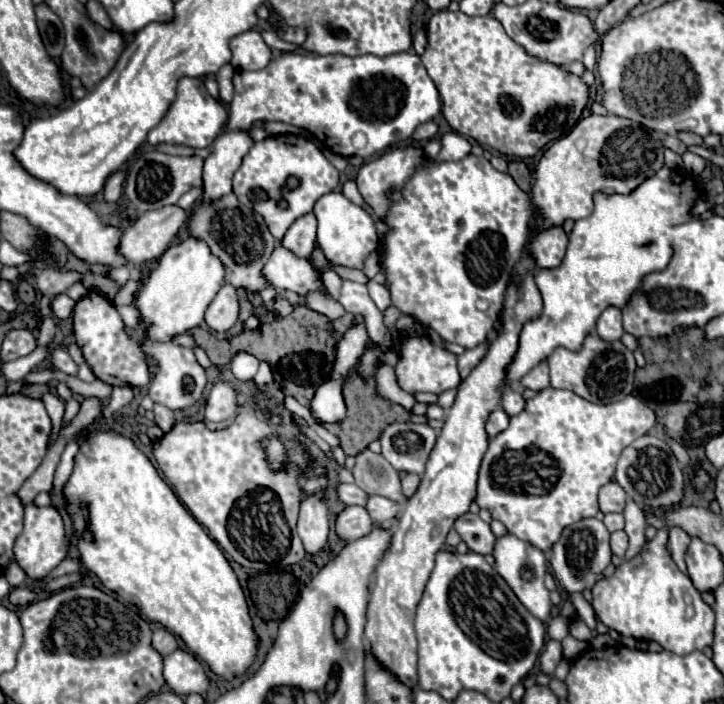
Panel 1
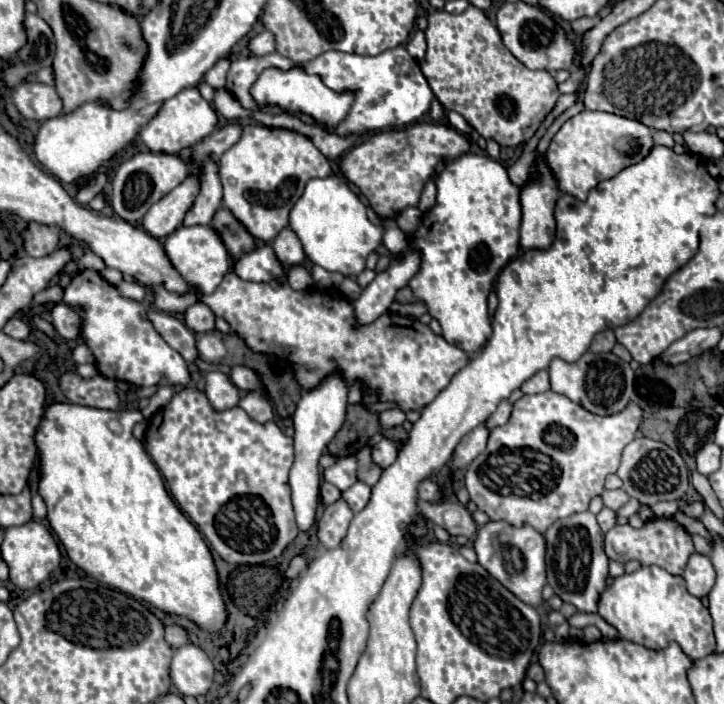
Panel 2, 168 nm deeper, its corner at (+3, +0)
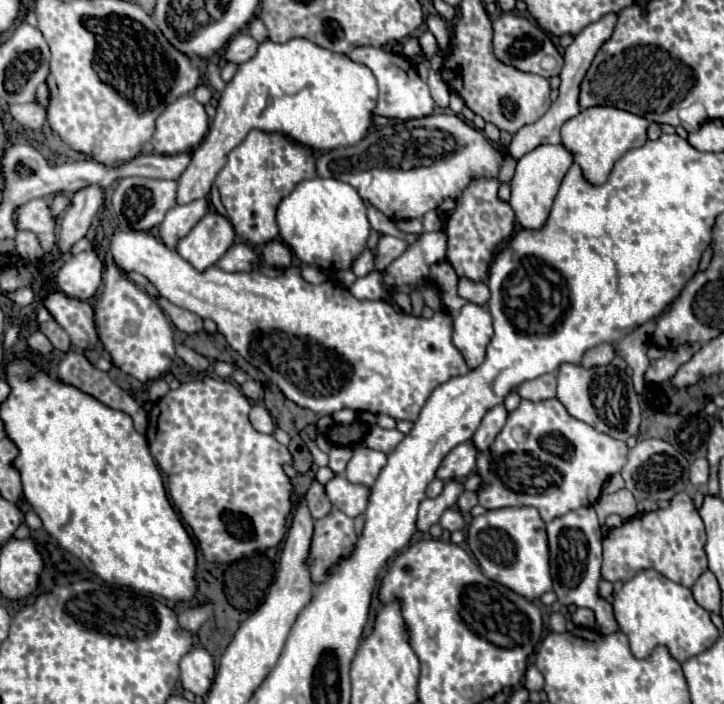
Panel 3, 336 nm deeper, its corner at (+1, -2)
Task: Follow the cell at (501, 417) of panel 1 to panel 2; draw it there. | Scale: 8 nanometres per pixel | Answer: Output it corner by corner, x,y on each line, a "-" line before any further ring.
480,424
478,428
474,428
472,432
468,432
468,436
464,436
464,440
456,446
452,458
450,458
450,468
462,470
466,468
480,452
484,452
486,448
486,440
488,440
490,430
486,428
486,424

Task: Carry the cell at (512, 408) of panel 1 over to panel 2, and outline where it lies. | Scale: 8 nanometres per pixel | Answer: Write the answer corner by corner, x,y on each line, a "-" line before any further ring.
504,400
498,410
486,420
486,428
496,428
496,426
502,426
508,418
510,418
510,412
512,412
512,404
508,400

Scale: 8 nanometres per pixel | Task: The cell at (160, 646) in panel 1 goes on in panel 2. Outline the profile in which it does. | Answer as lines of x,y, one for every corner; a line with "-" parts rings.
172,624
172,626
166,626
166,640
168,640
170,646
180,648
180,646
184,646
188,642
188,634
186,634
186,630
182,626

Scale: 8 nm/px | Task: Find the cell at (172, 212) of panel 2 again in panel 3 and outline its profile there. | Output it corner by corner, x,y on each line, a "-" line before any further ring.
294,38
286,44
264,40
256,56
240,64
232,82
226,84
226,90
222,92
222,98
218,102
210,132
206,134
204,142
194,150
188,168
178,178
176,204
190,204
198,198
208,196
216,180
216,174
226,164
228,152
236,148
250,130
256,128
264,132
280,132
312,150
332,150
340,146
354,146
362,140
362,136
372,124
372,110
376,106
376,100
378,100
378,86
370,68
352,62
344,54
324,50
304,38

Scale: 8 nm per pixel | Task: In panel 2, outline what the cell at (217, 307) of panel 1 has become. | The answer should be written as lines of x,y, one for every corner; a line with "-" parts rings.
196,302
196,304
192,304
192,306
186,308
184,320
186,320
186,326
192,332
210,332
210,330
214,330
216,316
212,314
212,310
206,304

